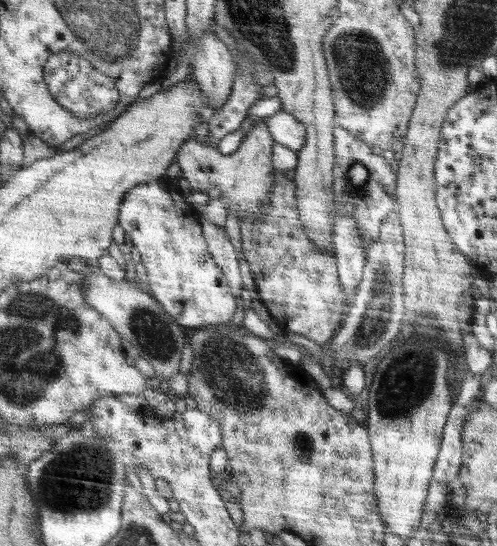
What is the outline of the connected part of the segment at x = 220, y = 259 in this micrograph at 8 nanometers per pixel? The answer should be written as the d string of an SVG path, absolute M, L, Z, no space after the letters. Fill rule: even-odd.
M198 207L199 218L201 218L201 226L203 226L203 237L207 241L207 249L209 255L213 257L216 265L221 268L223 278L226 279L227 286L231 290L231 294L241 296L242 278L239 271L239 263L237 263L237 254L225 229L221 229L210 221L204 219L203 207Z

